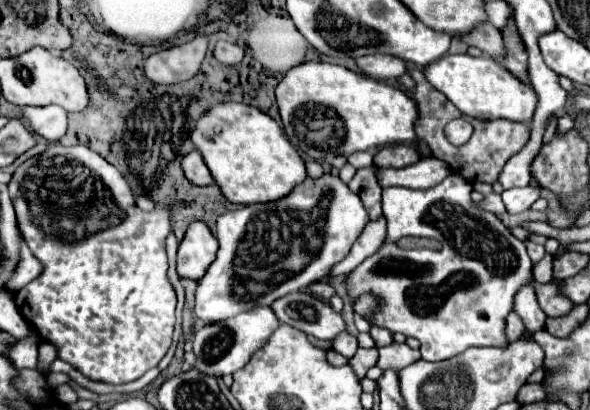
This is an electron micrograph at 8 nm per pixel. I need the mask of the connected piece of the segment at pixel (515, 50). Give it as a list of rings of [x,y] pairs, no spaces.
[[[514,20],[508,22],[508,26],[502,30],[502,34],[504,34],[506,48],[508,48],[508,56],[502,60],[502,64],[508,70],[512,70],[512,74],[516,74],[516,78],[530,84],[528,74],[526,74],[526,48],[524,48],[524,42],[514,26]]]

